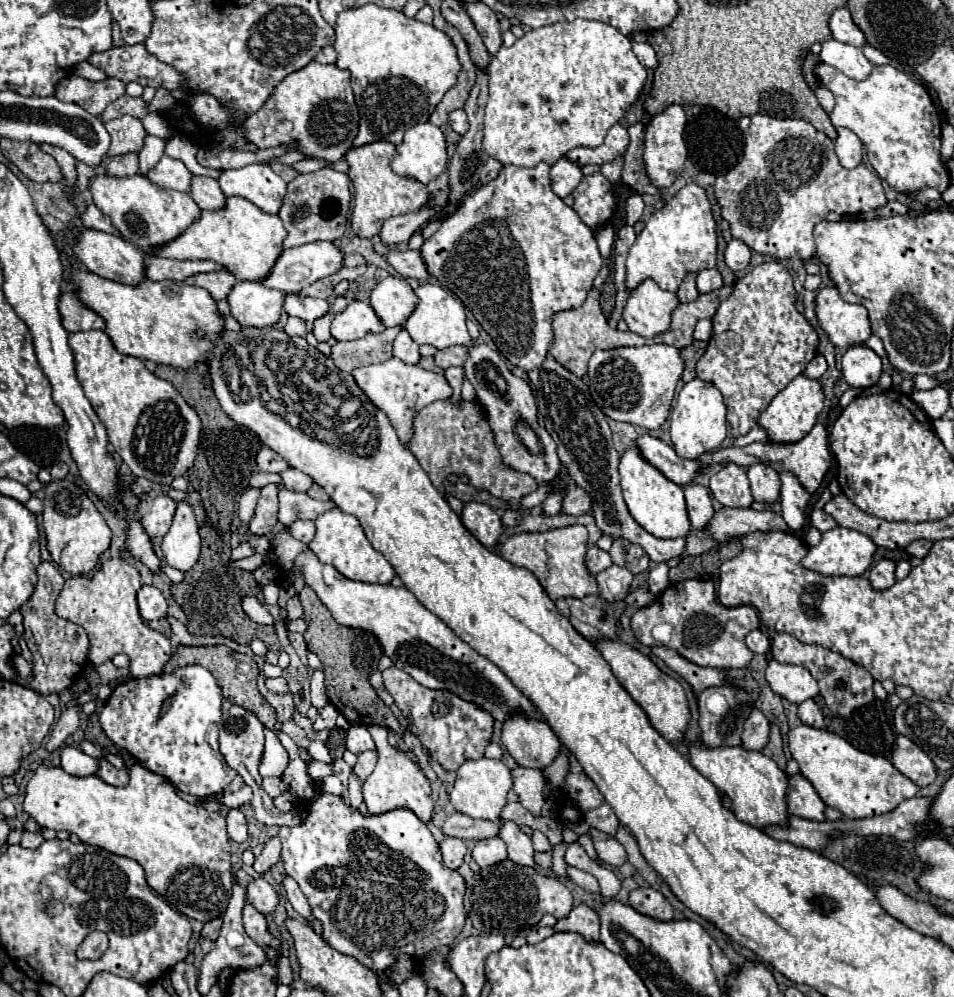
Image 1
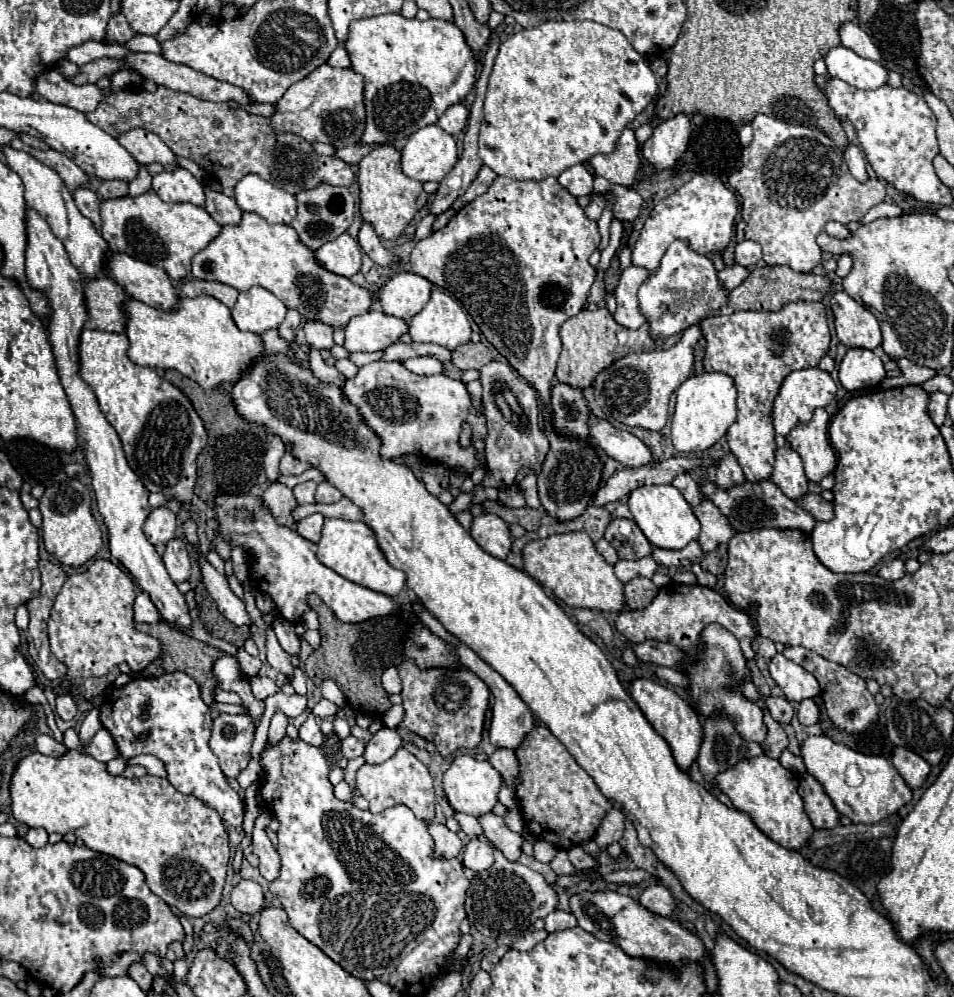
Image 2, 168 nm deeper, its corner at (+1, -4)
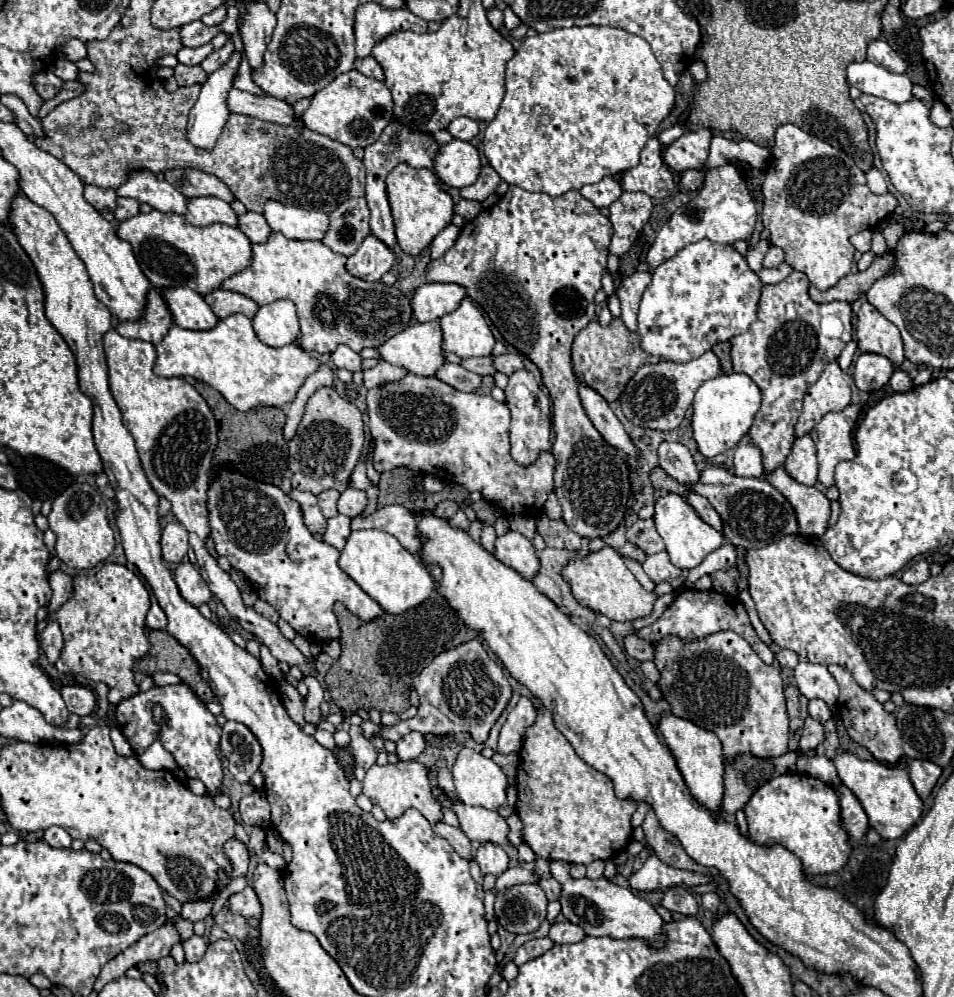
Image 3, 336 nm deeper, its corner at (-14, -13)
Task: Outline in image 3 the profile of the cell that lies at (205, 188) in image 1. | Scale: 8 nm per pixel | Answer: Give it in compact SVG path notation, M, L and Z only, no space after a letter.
M248 211L244 215L238 215L238 229L252 241L252 243L264 243L270 235L270 227L262 213Z

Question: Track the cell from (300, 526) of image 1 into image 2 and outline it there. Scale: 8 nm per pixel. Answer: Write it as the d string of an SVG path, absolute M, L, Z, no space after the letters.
M315 512L313 516L307 516L307 518L303 518L303 520L297 522L297 532L299 532L303 538L311 540L311 542L319 542L319 538L321 538L321 528L323 528L323 520L325 520L325 518L323 518L319 512Z

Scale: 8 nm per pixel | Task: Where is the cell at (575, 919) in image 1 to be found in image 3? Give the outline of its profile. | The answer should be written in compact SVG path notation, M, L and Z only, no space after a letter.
M564 921L564 923L554 923L550 927L550 935L548 935L554 943L578 943L586 937L584 929L570 923L570 921Z

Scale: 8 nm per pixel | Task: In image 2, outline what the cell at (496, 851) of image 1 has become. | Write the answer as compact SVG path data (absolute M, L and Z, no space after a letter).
M473 838L465 848L463 848L463 866L471 868L475 872L483 872L485 868L493 866L493 846L485 840Z

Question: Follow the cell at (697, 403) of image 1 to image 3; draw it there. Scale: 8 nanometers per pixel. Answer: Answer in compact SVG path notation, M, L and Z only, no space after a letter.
M742 373L732 375L718 375L706 381L694 397L694 413L692 413L692 439L698 445L698 451L712 459L716 455L726 453L728 449L736 447L740 439L748 433L756 411L760 409L760 389L758 385Z

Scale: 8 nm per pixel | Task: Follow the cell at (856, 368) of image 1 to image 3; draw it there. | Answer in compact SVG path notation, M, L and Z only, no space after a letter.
M862 353L854 363L854 383L860 391L878 391L882 389L896 367L882 355L876 353Z

